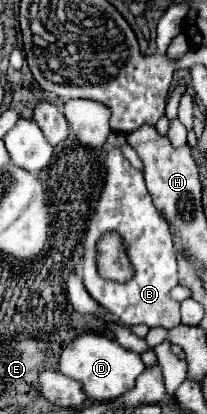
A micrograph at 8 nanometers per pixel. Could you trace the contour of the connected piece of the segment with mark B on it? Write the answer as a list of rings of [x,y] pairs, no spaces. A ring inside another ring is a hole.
[[[110,148],[106,156],[106,182],[94,218],[90,220],[90,226],[86,230],[82,272],[84,272],[84,286],[90,292],[90,296],[126,326],[136,326],[136,324],[162,326],[162,328],[178,326],[180,302],[170,298],[170,290],[178,284],[176,250],[172,244],[168,224],[152,204],[142,172],[132,168],[118,148]],[[107,232],[118,232],[123,239],[130,262],[135,269],[135,276],[132,276],[128,282],[104,280],[98,274],[96,244],[100,236]]]

